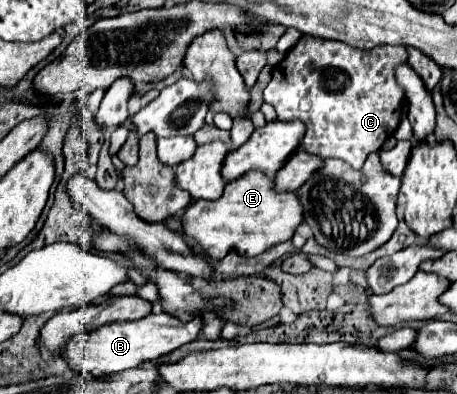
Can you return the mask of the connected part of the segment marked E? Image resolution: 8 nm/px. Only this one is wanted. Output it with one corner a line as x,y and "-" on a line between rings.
253,171
229,181
219,199
191,199
183,213
183,233
191,237
211,259
223,259
229,251
253,257
269,247
293,237
295,227
301,223
303,211
295,193
273,191
273,179

